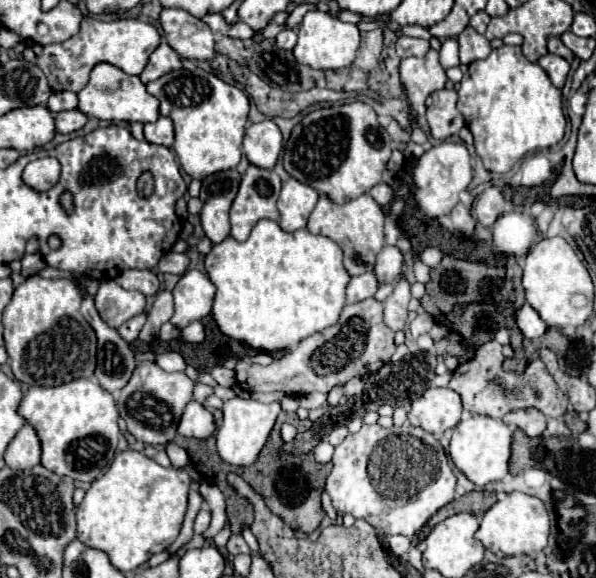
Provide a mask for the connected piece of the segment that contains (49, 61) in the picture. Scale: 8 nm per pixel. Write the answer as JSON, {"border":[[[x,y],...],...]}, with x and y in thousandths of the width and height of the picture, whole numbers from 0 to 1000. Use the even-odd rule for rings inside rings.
{"border":[[[143,28],[136,35],[136,48],[126,59],[126,80],[106,76],[79,76],[72,80],[72,93],[59,104],[59,111],[76,125],[86,156],[119,156],[133,159],[143,152],[149,138],[149,125],[159,111],[180,107],[203,118],[216,131],[233,131],[250,107],[253,90],[270,76],[270,62],[260,45],[237,38],[230,31],[196,33],[185,38]]]}

